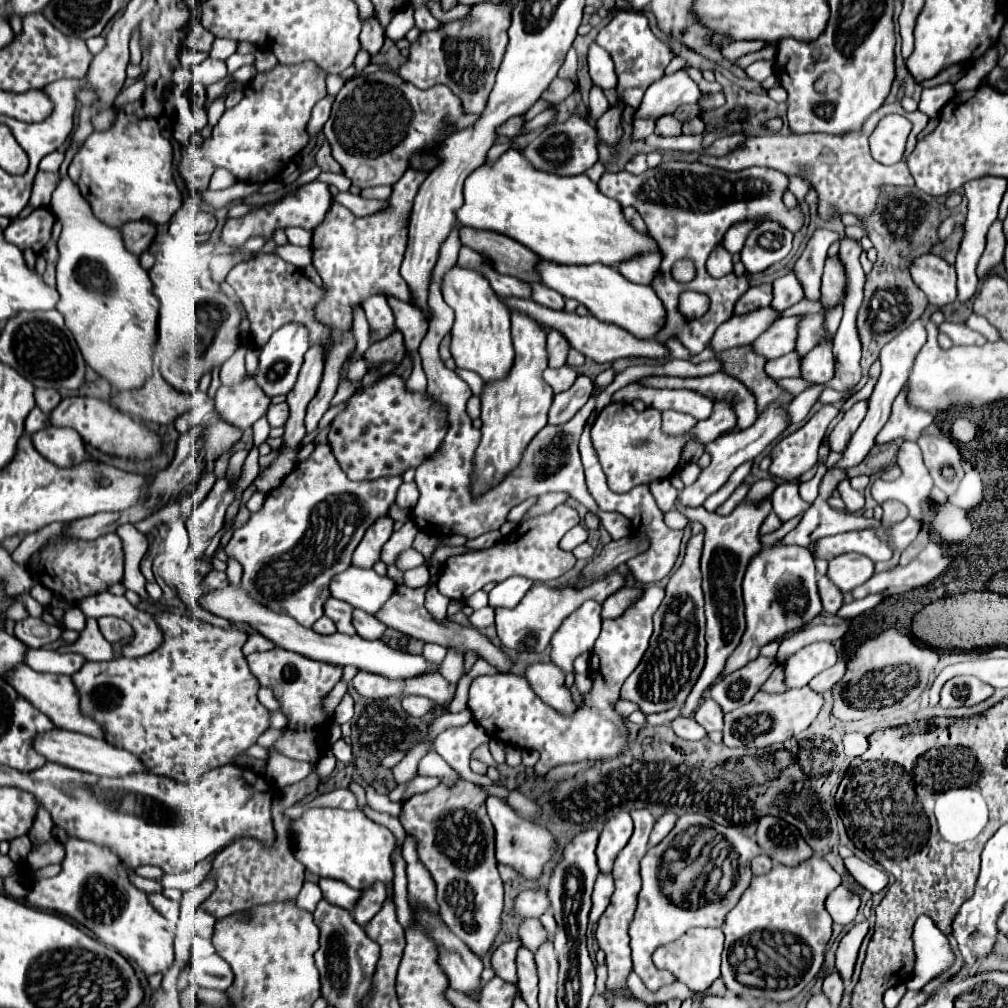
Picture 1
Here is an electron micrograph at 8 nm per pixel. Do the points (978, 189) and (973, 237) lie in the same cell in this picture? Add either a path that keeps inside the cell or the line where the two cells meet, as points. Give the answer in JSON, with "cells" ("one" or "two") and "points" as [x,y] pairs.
{"cells":"one","points":[[976,213]]}

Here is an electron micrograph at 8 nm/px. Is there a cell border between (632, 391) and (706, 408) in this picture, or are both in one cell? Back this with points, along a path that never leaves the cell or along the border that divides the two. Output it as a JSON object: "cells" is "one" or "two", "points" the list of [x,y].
{"cells":"one","points":[[698,402]]}

